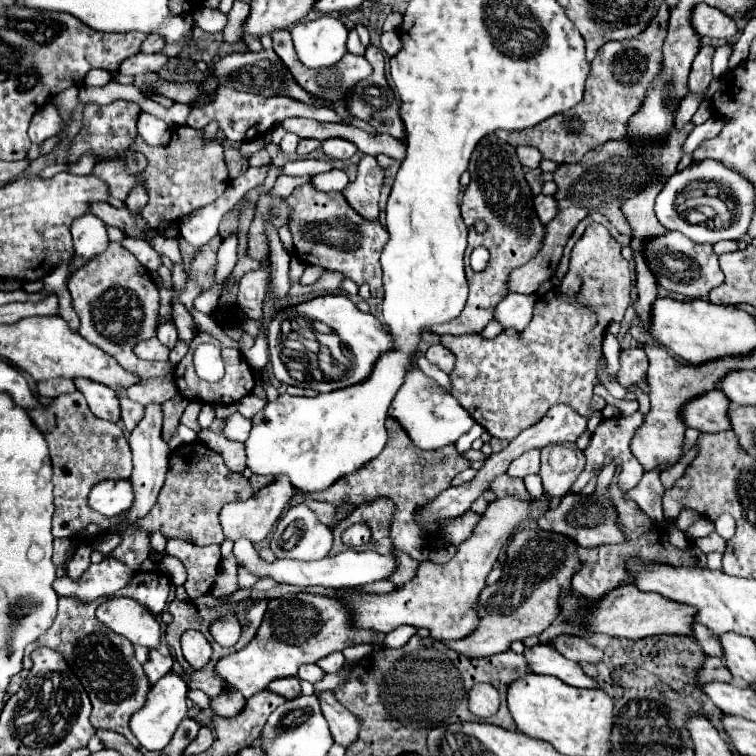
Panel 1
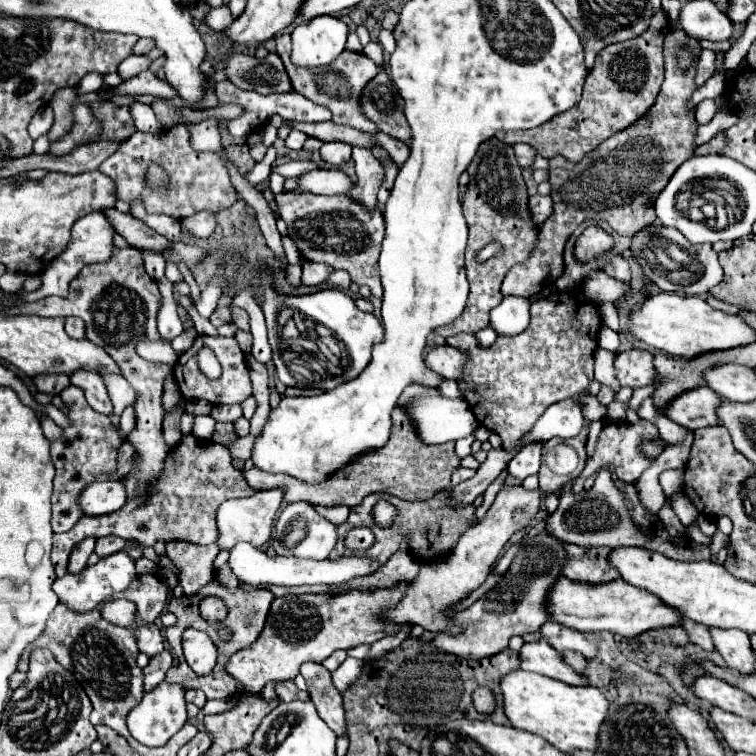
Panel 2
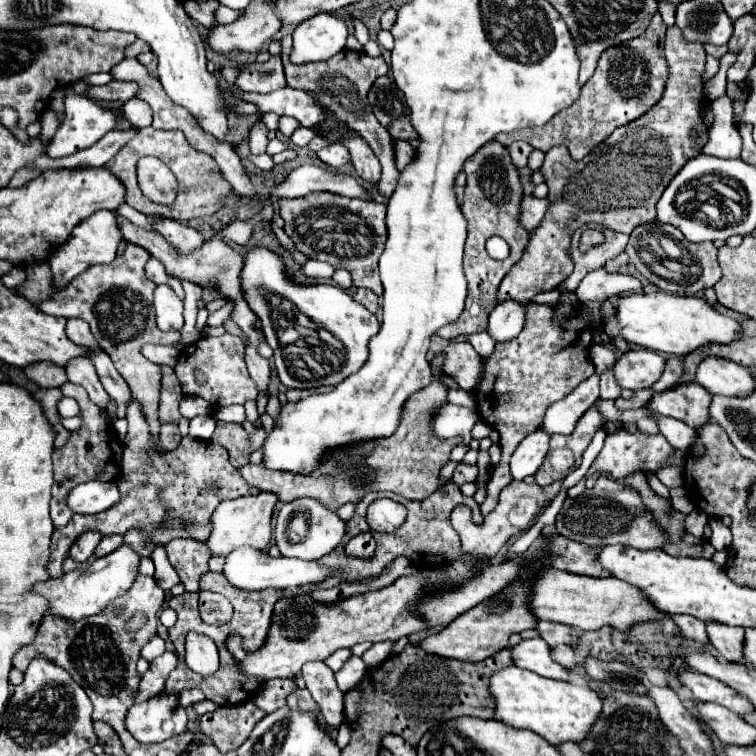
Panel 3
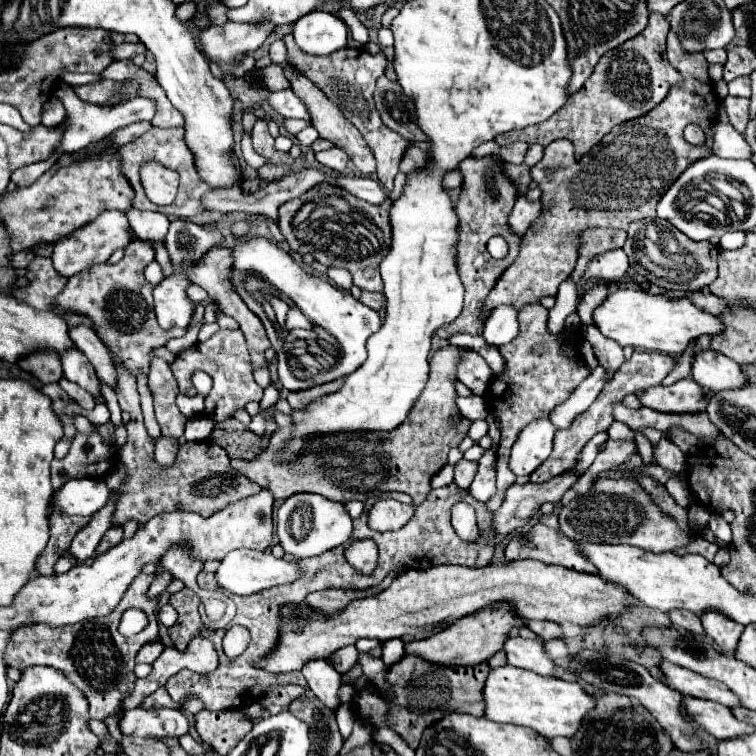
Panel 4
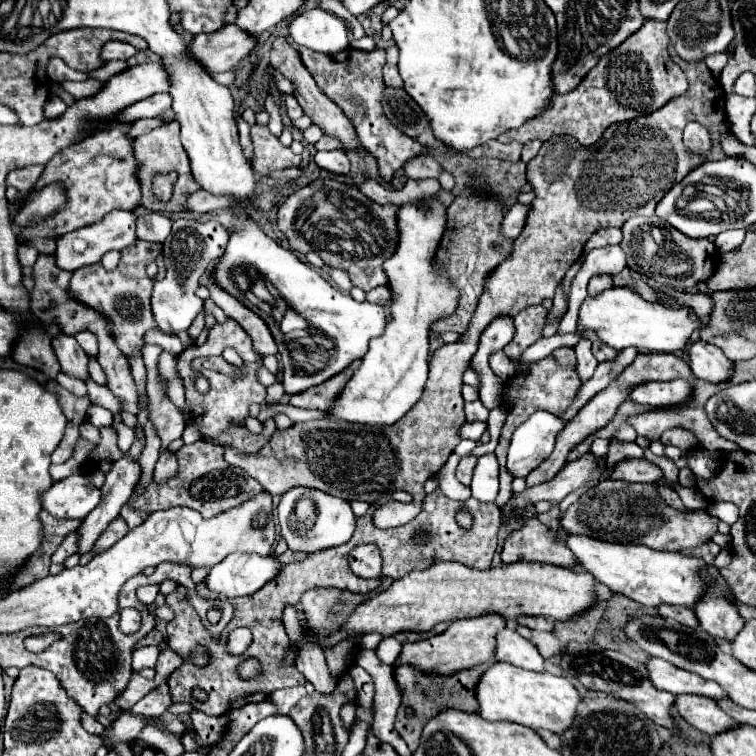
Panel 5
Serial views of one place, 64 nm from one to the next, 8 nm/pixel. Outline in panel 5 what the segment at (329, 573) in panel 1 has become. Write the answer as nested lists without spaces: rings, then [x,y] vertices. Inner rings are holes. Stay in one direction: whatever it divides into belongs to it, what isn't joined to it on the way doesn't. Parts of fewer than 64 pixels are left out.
[[[234,552],[210,570],[210,574],[206,576],[206,584],[216,594],[236,598],[254,594],[278,574],[280,562],[274,554],[260,556],[254,552]]]

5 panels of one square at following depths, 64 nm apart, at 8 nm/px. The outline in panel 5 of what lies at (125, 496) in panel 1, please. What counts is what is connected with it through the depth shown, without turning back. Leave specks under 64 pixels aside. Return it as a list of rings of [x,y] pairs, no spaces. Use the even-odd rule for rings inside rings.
[[[74,474],[74,476],[68,476],[66,480],[54,482],[52,488],[42,494],[42,506],[52,516],[58,516],[58,518],[80,518],[82,520],[100,504],[100,496],[102,496],[100,490],[96,486],[92,486],[86,476]]]

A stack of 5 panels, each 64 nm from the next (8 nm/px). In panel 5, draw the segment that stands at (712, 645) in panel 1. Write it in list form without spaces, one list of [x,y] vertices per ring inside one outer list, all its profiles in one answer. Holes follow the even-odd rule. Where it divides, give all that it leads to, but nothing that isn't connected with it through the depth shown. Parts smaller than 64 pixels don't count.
[[[658,608],[658,612],[664,618],[676,620],[682,626],[688,626],[688,628],[696,628],[698,626],[698,618],[696,618],[692,608]]]

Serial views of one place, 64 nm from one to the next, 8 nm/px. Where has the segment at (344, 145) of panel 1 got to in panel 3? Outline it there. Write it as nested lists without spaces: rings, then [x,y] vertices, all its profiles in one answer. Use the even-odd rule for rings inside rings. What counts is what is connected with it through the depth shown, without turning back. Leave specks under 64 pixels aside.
[[[334,142],[334,144],[318,150],[318,158],[320,158],[324,164],[328,164],[330,168],[340,168],[340,166],[344,166],[346,162],[350,162],[350,152],[348,152],[348,148],[346,148],[344,144]]]

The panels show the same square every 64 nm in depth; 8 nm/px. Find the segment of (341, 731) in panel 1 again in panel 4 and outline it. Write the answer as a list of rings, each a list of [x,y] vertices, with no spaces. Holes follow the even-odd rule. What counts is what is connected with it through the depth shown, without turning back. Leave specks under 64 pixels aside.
[[[314,660],[302,668],[302,674],[308,682],[308,688],[322,700],[330,710],[338,710],[340,698],[338,698],[338,688],[340,688],[340,674],[330,668],[326,660]]]

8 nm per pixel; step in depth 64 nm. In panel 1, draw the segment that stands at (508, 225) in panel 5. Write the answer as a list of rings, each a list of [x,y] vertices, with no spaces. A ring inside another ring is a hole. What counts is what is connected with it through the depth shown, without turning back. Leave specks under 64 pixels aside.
[[[538,194],[538,196],[534,198],[534,208],[536,208],[538,218],[542,220],[542,224],[548,224],[548,222],[558,214],[558,202],[554,200],[554,196]]]

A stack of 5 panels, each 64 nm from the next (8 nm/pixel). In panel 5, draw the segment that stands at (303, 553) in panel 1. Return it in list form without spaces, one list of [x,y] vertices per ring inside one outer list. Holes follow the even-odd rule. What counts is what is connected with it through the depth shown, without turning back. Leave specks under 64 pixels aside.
[[[292,488],[290,492],[286,492],[286,496],[282,496],[278,504],[278,524],[280,536],[286,540],[290,550],[312,554],[346,544],[352,538],[356,516],[352,514],[352,508],[346,500],[338,500],[330,494],[312,488]]]

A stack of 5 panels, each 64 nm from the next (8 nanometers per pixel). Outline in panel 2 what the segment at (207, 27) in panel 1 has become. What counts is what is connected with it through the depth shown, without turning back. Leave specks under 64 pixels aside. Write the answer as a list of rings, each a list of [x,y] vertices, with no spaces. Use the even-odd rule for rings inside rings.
[[[228,6],[212,8],[212,10],[204,16],[204,24],[206,24],[210,30],[216,30],[216,32],[226,30],[226,28],[232,24],[232,14],[230,14]]]

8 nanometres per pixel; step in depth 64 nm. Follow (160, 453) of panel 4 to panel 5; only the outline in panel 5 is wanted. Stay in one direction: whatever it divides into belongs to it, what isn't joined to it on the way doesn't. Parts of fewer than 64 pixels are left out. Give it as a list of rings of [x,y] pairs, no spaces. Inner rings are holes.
[[[164,450],[156,462],[156,468],[154,468],[154,480],[168,480],[170,476],[174,476],[174,472],[178,470],[178,462],[176,462],[176,456],[174,452],[170,450]]]

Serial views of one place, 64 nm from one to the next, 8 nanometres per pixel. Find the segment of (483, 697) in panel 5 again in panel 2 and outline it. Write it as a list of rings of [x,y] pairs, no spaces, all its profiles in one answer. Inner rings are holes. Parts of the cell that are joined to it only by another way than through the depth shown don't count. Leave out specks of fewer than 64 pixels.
[[[516,670],[500,684],[504,694],[504,710],[514,728],[532,732],[548,740],[560,752],[588,750],[596,752],[600,726],[608,714],[606,696],[594,686],[570,686],[560,680],[546,678],[534,672]]]

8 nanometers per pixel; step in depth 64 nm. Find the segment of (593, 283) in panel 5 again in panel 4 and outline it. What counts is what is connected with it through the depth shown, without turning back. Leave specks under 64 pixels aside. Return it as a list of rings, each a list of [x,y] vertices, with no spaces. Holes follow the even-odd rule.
[[[598,286],[598,288],[590,290],[588,296],[582,298],[582,302],[580,302],[580,306],[578,306],[578,316],[580,316],[580,320],[582,320],[584,326],[594,324],[594,320],[592,320],[592,312],[604,302],[604,298],[606,298],[608,292],[610,292],[608,286]]]

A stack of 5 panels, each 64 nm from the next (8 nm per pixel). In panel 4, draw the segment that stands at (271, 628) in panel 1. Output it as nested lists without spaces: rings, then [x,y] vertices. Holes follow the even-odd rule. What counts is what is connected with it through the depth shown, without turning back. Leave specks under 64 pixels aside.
[[[514,560],[484,568],[434,566],[428,570],[406,570],[400,572],[386,590],[358,598],[338,614],[320,614],[306,600],[282,604],[278,644],[270,654],[258,660],[256,666],[272,674],[300,670],[306,662],[326,660],[336,650],[356,644],[360,638],[386,642],[408,634],[430,632],[436,626],[452,624],[460,616],[468,616],[486,604],[502,600],[512,602],[518,616],[524,620],[572,622],[582,628],[596,626],[608,618],[620,618],[632,606],[640,606],[640,602],[620,584],[562,566],[546,566],[536,560]]]

